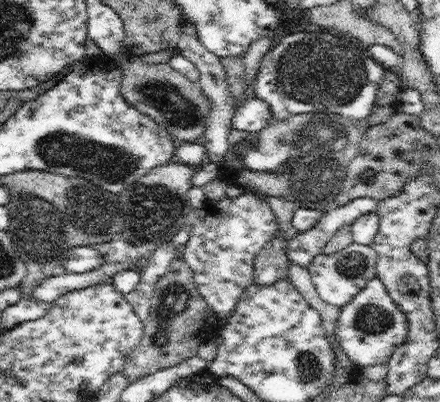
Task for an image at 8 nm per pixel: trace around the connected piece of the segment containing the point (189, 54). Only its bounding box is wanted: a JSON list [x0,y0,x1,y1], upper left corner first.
[177,22,238,166]

